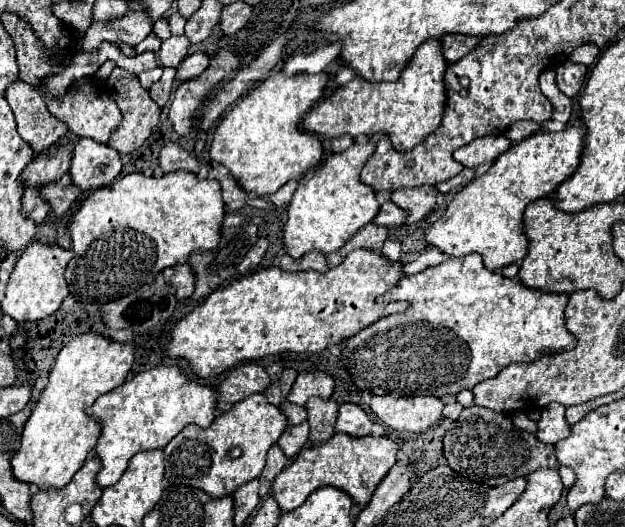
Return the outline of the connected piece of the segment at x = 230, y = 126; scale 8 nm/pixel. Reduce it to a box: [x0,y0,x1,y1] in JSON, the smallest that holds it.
[211,73,327,195]

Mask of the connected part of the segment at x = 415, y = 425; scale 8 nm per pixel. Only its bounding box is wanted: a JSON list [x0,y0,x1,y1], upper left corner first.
[369,397,443,433]

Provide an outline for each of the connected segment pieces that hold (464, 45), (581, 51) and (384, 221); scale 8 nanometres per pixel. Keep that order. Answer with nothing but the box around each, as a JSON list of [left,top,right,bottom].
[[439,33,479,63],[568,45,599,65],[373,201,405,227]]

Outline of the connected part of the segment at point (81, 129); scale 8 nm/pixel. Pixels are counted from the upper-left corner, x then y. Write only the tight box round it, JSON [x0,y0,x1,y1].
[47,81,121,143]

